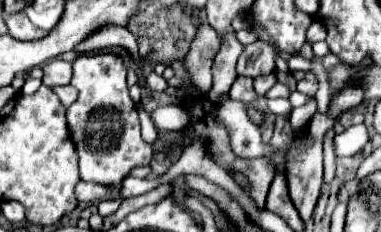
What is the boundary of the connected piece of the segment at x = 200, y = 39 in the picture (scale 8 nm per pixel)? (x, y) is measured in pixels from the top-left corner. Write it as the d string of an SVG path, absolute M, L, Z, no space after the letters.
M203 21L199 25L197 35L191 41L189 53L187 53L185 61L183 61L183 67L187 71L189 81L201 93L207 93L211 89L211 85L213 85L211 63L213 63L213 57L219 51L219 45L221 45L221 35L207 21Z

